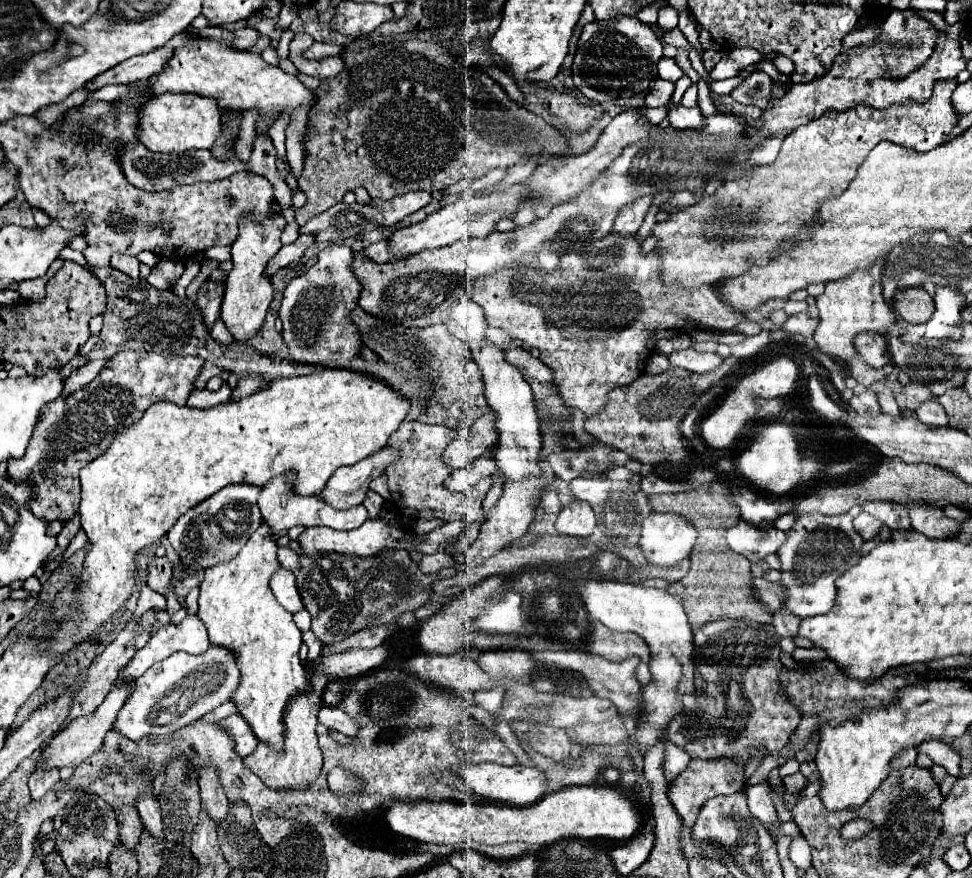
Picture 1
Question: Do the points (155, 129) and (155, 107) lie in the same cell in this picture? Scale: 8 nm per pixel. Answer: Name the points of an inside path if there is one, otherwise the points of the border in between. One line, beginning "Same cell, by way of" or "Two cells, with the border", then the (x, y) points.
Same cell, by way of (156, 118)

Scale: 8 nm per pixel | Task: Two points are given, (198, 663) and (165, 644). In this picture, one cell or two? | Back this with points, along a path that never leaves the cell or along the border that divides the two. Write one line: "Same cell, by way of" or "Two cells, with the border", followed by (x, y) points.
Two cells, with the border (135, 681), (140, 676), (143, 676), (150, 666), (169, 658), (175, 651), (203, 654), (211, 645)

